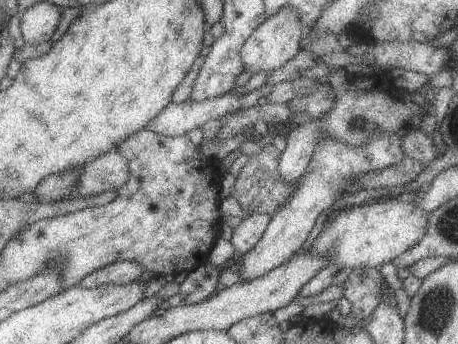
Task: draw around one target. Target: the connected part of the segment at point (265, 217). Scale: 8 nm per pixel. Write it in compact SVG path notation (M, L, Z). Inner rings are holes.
M252 213L244 215L244 220L234 228L232 245L241 255L248 253L264 235L271 220L271 214Z

